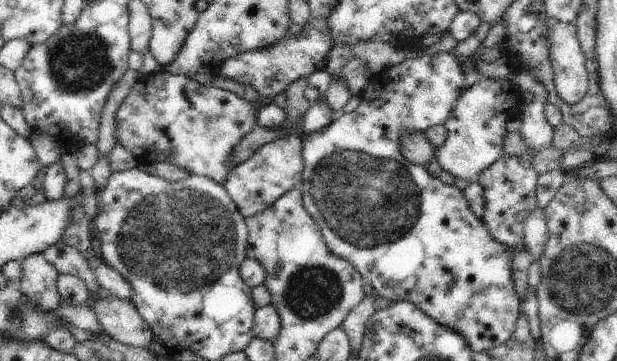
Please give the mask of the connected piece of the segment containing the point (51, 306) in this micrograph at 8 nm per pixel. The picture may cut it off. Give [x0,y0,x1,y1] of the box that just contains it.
[21,253,63,313]

